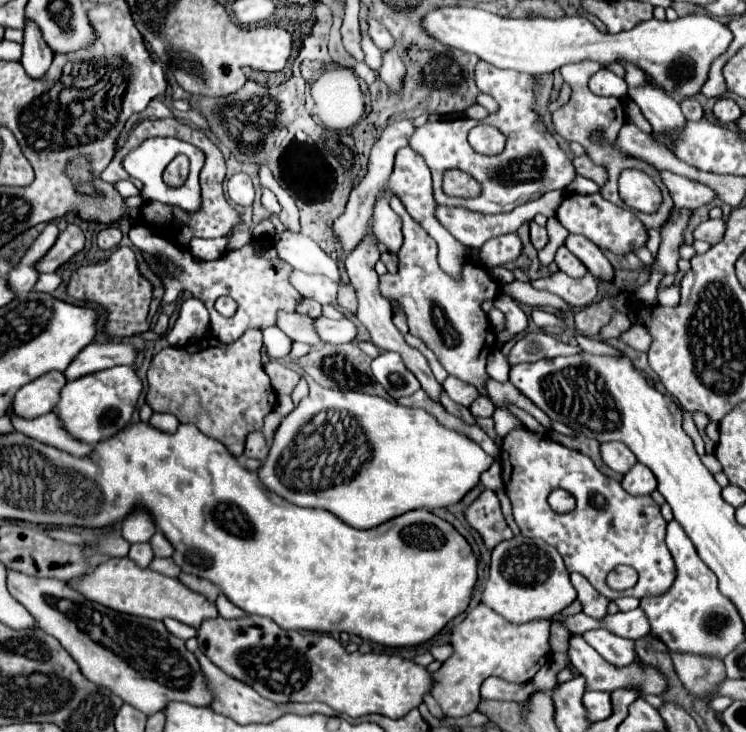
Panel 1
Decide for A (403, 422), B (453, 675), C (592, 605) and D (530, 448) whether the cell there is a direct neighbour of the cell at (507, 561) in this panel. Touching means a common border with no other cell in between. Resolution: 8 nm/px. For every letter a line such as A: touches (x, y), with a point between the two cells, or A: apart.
A: apart
B: touches (508, 620)
C: touches (572, 585)
D: touches (550, 545)

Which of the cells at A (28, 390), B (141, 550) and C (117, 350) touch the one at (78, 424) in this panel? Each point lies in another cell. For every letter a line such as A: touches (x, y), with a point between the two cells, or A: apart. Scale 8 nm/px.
A: touches (59, 395)
B: apart
C: touches (100, 370)

